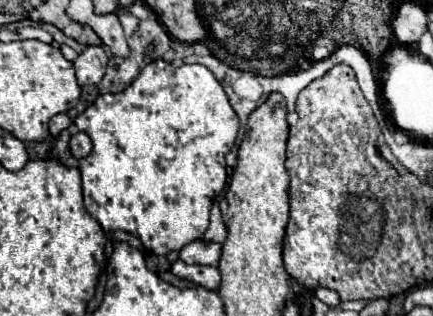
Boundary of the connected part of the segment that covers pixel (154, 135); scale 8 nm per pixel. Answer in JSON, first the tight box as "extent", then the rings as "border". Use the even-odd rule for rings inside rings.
{"extent":[49,59,239,255],"border":[[[157,59],[157,61],[151,61],[149,65],[145,65],[141,69],[139,77],[135,81],[131,81],[125,91],[99,95],[93,105],[89,105],[81,115],[77,115],[77,119],[73,121],[71,127],[67,127],[65,131],[61,131],[53,139],[53,145],[51,145],[49,155],[51,155],[51,159],[57,159],[65,167],[75,167],[75,169],[81,171],[85,207],[101,223],[101,227],[103,227],[105,233],[111,233],[111,231],[117,231],[117,229],[119,231],[125,231],[125,233],[133,233],[135,237],[141,239],[141,243],[143,243],[143,247],[147,251],[151,251],[155,255],[167,255],[169,251],[179,251],[183,245],[187,245],[187,243],[203,237],[203,233],[205,233],[205,229],[209,225],[209,213],[211,213],[213,201],[223,191],[225,181],[227,181],[225,153],[233,147],[235,137],[237,137],[237,131],[239,131],[239,117],[233,111],[233,107],[231,107],[231,103],[227,99],[227,93],[221,87],[221,83],[215,79],[215,75],[207,67],[203,67],[203,65],[181,65],[181,67],[173,67],[171,63],[167,63],[163,59]],[[79,131],[87,131],[89,137],[91,137],[91,141],[93,141],[93,149],[91,149],[89,157],[85,157],[81,161],[79,159],[73,159],[71,153],[69,153],[69,139],[71,139],[71,135],[75,135]]]}

